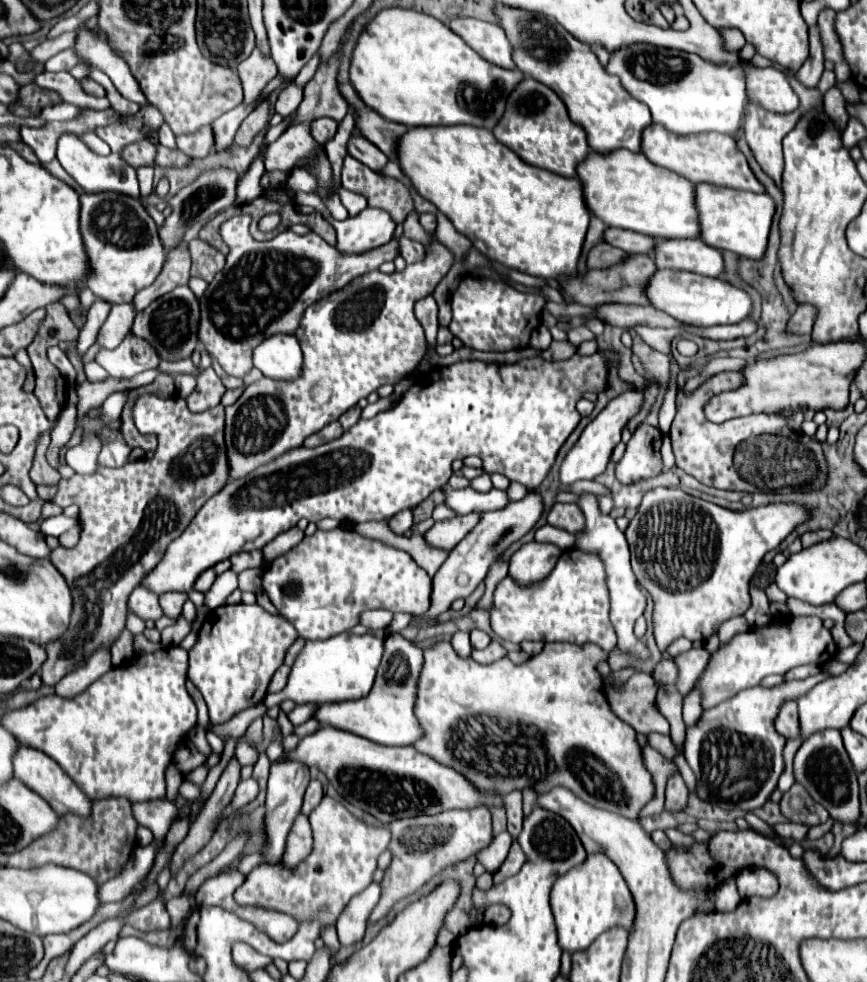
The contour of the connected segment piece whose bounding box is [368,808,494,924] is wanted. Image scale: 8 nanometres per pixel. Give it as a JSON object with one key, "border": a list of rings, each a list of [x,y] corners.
{"border":[[[488,808],[448,810],[448,812],[442,812],[440,816],[402,818],[402,820],[390,822],[390,830],[392,830],[390,850],[394,858],[382,880],[382,898],[378,906],[372,910],[368,924],[374,924],[380,918],[384,918],[396,902],[418,892],[436,872],[440,872],[442,868],[450,864],[462,862],[468,856],[474,856],[476,852],[488,848],[494,840],[492,816]]]}

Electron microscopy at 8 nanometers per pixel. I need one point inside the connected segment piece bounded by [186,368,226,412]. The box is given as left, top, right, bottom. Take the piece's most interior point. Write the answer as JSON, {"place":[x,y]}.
{"place":[209,391]}

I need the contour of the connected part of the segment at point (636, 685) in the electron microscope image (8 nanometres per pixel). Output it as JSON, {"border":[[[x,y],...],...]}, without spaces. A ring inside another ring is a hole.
{"border":[[[634,674],[626,684],[622,684],[620,688],[606,688],[606,700],[612,708],[612,712],[616,712],[616,716],[630,724],[636,732],[660,732],[660,734],[670,734],[670,724],[668,720],[658,712],[654,698],[656,698],[656,690],[658,684],[652,676],[648,674]]]}

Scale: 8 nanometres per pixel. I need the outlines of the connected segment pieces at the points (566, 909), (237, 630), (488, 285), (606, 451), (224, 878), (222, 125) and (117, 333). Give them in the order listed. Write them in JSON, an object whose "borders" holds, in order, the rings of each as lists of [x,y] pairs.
{"borders":[[[[588,856],[580,868],[572,868],[556,880],[550,892],[550,906],[556,920],[558,944],[564,952],[574,954],[588,948],[606,928],[622,926],[632,930],[636,904],[618,866],[606,856]]],[[[258,604],[220,606],[204,620],[198,642],[188,652],[188,680],[202,692],[210,720],[230,720],[240,710],[264,702],[272,674],[296,640],[296,630],[282,616],[272,616]]],[[[464,276],[452,294],[452,322],[450,332],[464,342],[464,346],[490,352],[506,352],[528,346],[532,330],[540,326],[540,312],[544,298],[538,294],[524,294],[512,286],[490,280]]],[[[638,390],[626,392],[624,396],[614,398],[582,432],[574,448],[566,454],[562,466],[560,466],[560,482],[562,484],[572,484],[576,480],[594,480],[598,474],[606,470],[606,464],[610,460],[610,454],[614,446],[620,442],[620,434],[624,424],[628,422],[628,416],[634,416],[642,404],[642,394]]],[[[230,872],[230,874],[218,874],[210,880],[206,880],[198,894],[196,894],[196,902],[204,904],[204,906],[224,906],[228,908],[232,902],[232,894],[234,890],[244,882],[244,874],[240,872]]],[[[238,104],[236,108],[232,108],[230,112],[226,112],[224,116],[220,116],[216,122],[212,122],[214,130],[216,130],[216,150],[224,150],[228,146],[232,146],[234,142],[234,134],[240,128],[240,122],[252,112],[252,104]]],[[[122,304],[122,306],[114,306],[106,318],[106,322],[102,324],[100,332],[98,332],[98,342],[102,348],[116,348],[120,344],[120,340],[128,334],[128,328],[134,320],[134,312],[132,312],[132,304]]]]}

